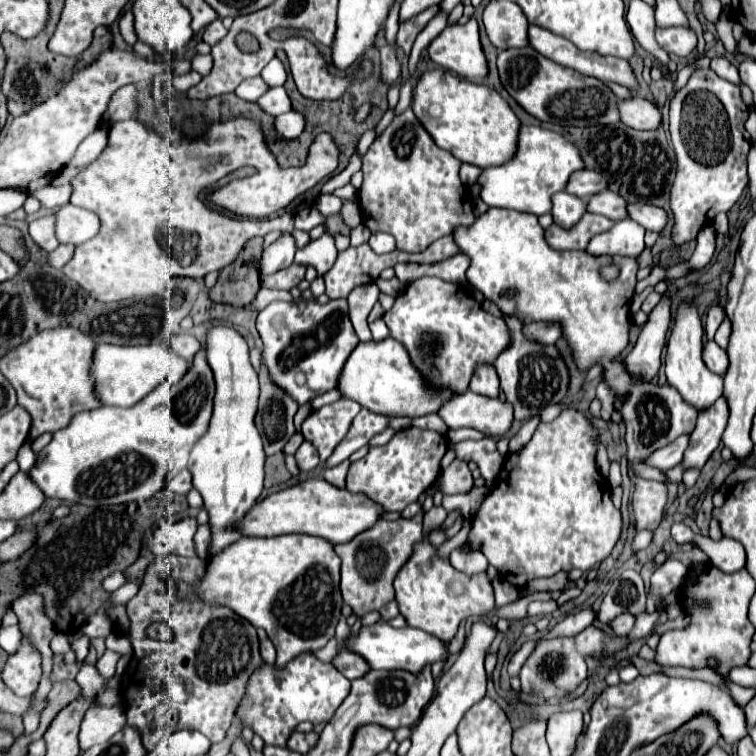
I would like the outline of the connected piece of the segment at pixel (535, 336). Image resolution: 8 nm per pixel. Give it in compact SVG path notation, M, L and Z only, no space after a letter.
M527 323L523 327L527 339L541 345L553 345L561 337L561 327L557 323Z

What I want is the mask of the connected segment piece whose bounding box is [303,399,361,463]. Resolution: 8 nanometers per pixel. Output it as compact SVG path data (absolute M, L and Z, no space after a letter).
M339 399L321 409L313 409L303 421L303 437L317 447L321 463L325 463L341 439L345 439L359 411L361 407L355 401Z

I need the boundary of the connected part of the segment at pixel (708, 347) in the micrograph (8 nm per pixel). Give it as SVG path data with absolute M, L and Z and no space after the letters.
M705 341L705 345L703 345L703 363L707 365L709 371L713 371L717 375L723 375L725 369L729 367L727 353L715 341Z

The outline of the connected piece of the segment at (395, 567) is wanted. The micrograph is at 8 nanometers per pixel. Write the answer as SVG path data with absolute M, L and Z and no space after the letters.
M411 519L377 521L371 529L355 535L351 541L335 545L335 553L341 559L341 595L353 613L363 617L369 611L377 611L393 597L393 579L413 553L413 545L423 539L423 525Z

